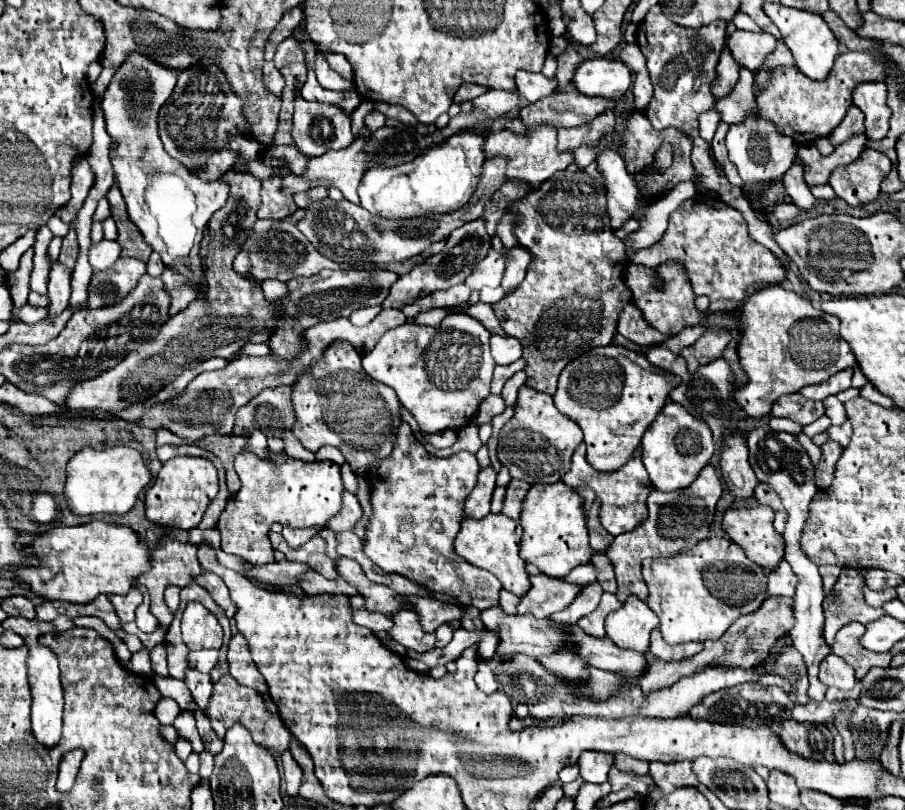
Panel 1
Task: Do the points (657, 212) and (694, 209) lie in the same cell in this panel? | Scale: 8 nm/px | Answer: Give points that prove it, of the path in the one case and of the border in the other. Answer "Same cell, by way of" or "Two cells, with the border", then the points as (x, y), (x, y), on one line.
Two cells, with the border (628, 248), (636, 250), (657, 243), (668, 228), (670, 215), (675, 210), (678, 210), (682, 203), (687, 202), (687, 200), (692, 199), (697, 194)

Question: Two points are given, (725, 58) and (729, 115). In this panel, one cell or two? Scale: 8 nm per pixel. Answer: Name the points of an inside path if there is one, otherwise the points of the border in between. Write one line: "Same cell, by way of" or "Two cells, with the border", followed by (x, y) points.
Two cells, with the border (716, 99), (729, 95), (733, 91), (739, 80), (739, 66)

